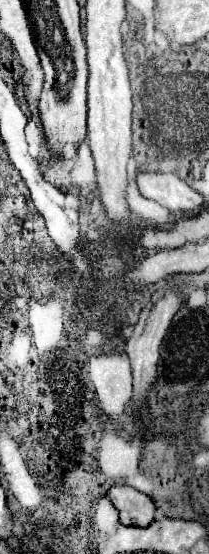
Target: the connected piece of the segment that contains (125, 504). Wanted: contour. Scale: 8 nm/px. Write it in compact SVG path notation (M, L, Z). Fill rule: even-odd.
M113 486L107 496L115 504L121 516L121 524L125 526L149 526L155 520L155 504L153 500L131 488L131 486Z

